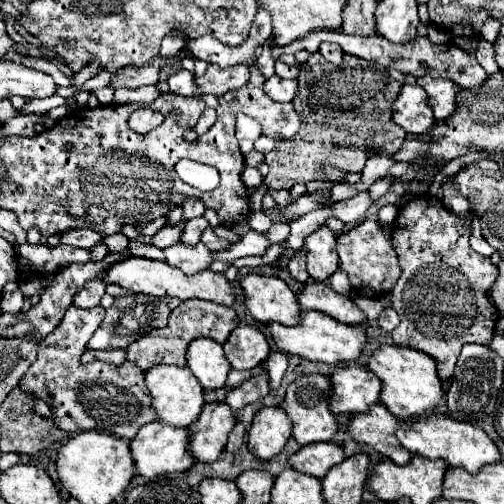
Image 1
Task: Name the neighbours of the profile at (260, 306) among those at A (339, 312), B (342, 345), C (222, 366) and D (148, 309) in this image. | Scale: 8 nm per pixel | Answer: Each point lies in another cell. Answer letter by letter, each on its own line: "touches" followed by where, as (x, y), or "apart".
A: touches (298, 302)
B: touches (285, 323)
C: apart
D: apart

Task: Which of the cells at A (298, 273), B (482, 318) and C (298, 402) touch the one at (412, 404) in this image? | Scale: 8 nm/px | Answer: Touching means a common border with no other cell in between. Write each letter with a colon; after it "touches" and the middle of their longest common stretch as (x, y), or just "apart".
A: apart
B: touches (425, 354)
C: apart

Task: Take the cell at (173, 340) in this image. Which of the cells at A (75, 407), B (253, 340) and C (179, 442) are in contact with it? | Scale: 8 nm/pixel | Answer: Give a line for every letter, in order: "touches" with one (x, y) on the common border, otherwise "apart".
A: touches (136, 365)
B: touches (231, 333)
C: apart

